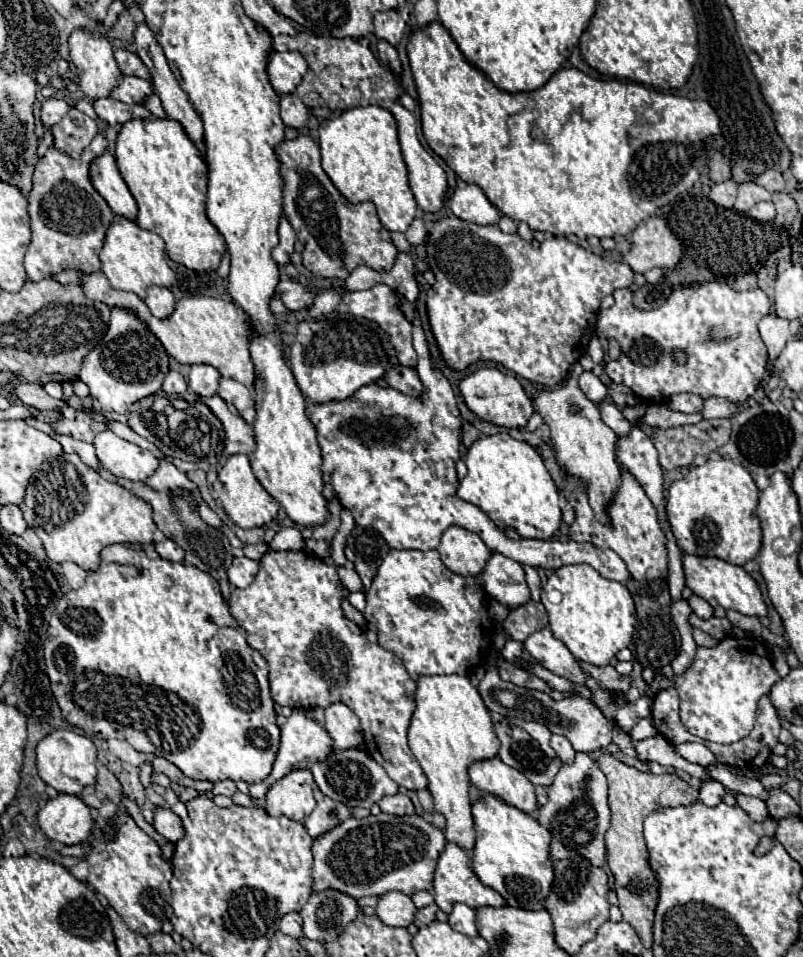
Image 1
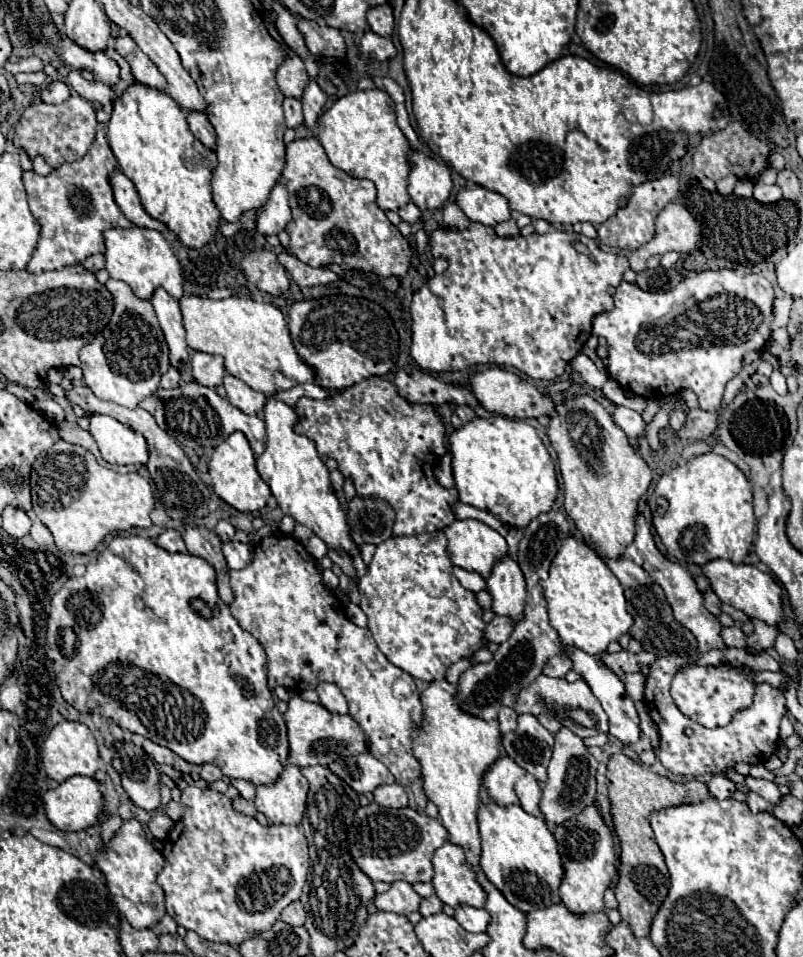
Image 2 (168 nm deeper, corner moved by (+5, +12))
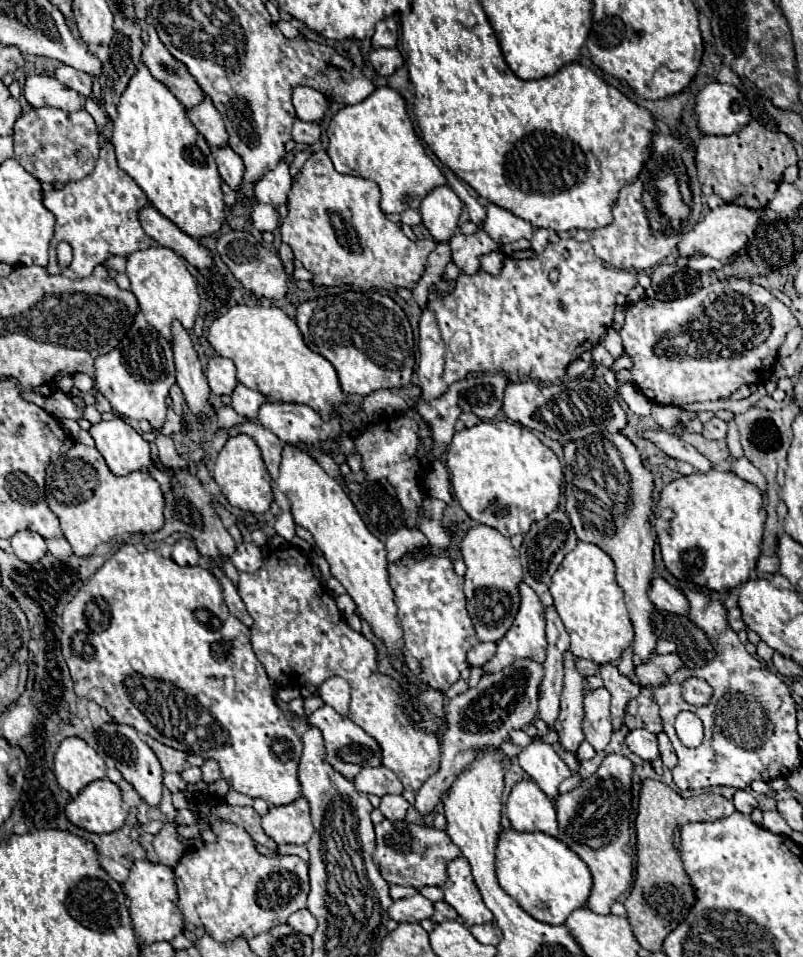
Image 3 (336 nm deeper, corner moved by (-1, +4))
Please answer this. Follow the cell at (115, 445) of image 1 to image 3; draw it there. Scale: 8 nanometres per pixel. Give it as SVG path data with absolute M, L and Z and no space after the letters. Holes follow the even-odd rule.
M123 420L99 422L91 426L89 434L113 474L127 476L135 470L151 466L149 444L131 424Z

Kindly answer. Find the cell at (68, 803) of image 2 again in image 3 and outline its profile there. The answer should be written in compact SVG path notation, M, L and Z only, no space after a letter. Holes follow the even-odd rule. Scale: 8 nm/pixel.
M109 778L91 782L71 804L67 804L67 818L75 826L95 834L119 830L127 820L119 786Z

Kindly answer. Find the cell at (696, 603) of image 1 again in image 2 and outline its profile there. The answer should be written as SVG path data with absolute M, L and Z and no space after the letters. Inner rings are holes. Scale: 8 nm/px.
M711 590L701 592L701 594L703 594L703 606L705 606L713 616L719 616L719 614L721 614L721 610L719 610L719 598L717 598Z

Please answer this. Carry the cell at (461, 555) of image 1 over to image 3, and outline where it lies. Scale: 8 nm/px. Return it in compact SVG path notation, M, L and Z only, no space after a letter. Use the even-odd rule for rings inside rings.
M479 524L465 534L461 542L461 554L467 566L465 572L467 612L469 618L473 620L475 634L479 642L499 642L511 628L521 602L517 588L517 584L523 580L519 550L513 548L511 540L499 534L495 528Z

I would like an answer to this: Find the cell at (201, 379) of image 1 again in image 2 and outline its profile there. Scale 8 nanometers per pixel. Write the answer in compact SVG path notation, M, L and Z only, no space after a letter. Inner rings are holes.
M195 352L191 358L191 374L199 384L215 388L221 384L221 378L225 374L223 358L205 352Z

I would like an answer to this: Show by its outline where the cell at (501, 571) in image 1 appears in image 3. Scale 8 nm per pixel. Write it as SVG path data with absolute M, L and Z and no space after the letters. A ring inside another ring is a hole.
M519 584L519 592L521 592L521 606L519 612L515 616L513 626L509 628L509 632L497 642L497 652L495 656L483 666L483 674L493 674L503 670L505 666L513 664L519 658L529 658L535 660L539 664L545 662L545 650L547 650L547 640L545 640L545 608L539 600L539 596L535 594L535 590L531 590L527 584Z

